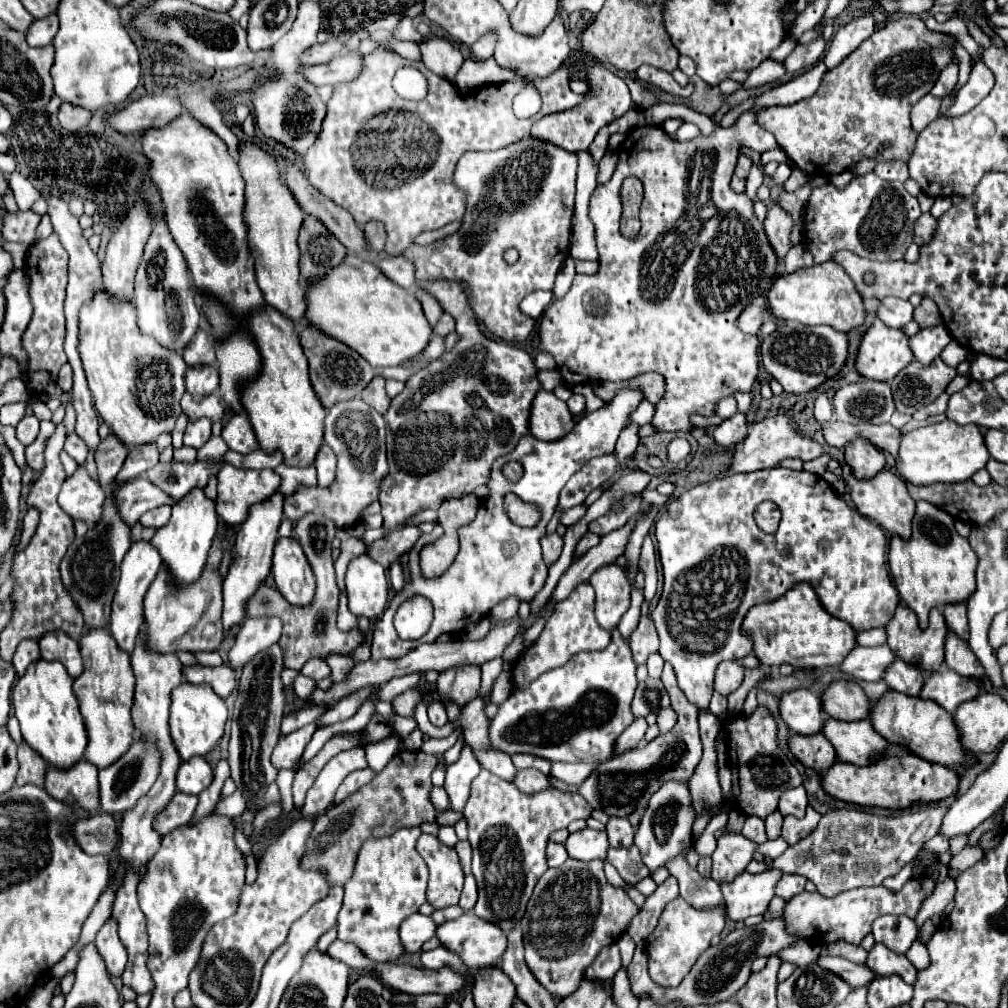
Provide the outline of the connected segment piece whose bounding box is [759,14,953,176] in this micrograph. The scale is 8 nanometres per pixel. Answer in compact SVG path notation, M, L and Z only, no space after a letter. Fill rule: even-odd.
M863 14L841 26L833 36L823 58L829 70L815 96L793 106L767 108L759 114L759 124L773 132L779 148L809 176L845 172L865 156L885 162L893 158L907 162L917 140L909 112L919 98L931 92L939 72L951 62L951 42L953 38L927 30L919 16L903 16L875 30L871 14ZM879 144L887 146L883 154L877 152Z

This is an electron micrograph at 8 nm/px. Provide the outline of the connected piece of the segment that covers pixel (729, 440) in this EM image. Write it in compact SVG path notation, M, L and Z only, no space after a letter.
M735 412L731 418L723 420L715 428L713 436L715 436L715 442L719 446L723 446L723 448L731 448L731 446L741 444L745 440L745 436L747 436L747 420L745 420L745 416L741 412Z

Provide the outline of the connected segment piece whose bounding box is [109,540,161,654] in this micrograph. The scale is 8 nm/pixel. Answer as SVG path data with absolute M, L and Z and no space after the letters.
M135 540L123 558L121 578L119 578L119 586L115 592L113 614L111 614L111 624L109 624L109 632L123 652L129 652L129 654L133 652L135 638L137 638L137 632L139 632L139 626L143 620L143 596L145 596L149 584L153 582L155 574L159 572L159 568L161 568L159 552L153 550L149 540Z

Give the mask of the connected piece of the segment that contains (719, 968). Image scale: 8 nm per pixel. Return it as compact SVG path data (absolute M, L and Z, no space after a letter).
M777 918L771 922L759 922L757 926L751 926L751 928L743 926L743 928L733 930L719 944L713 944L711 948L707 948L697 958L697 964L693 964L693 972L689 972L689 976L685 976L685 980L675 988L661 988L661 986L653 984L653 980L647 974L643 948L635 950L635 956L633 956L631 964L627 966L627 976L629 976L631 990L637 1000L641 1000L641 996L653 996L659 1004L671 1004L673 1000L677 1000L679 1004L685 1004L685 1006L697 1006L697 1004L713 1006L713 1004L731 1000L735 996L735 992L749 980L753 956L771 956L771 954L779 952L781 948L793 944L795 940L799 940L799 938L795 934L787 934L783 920Z

